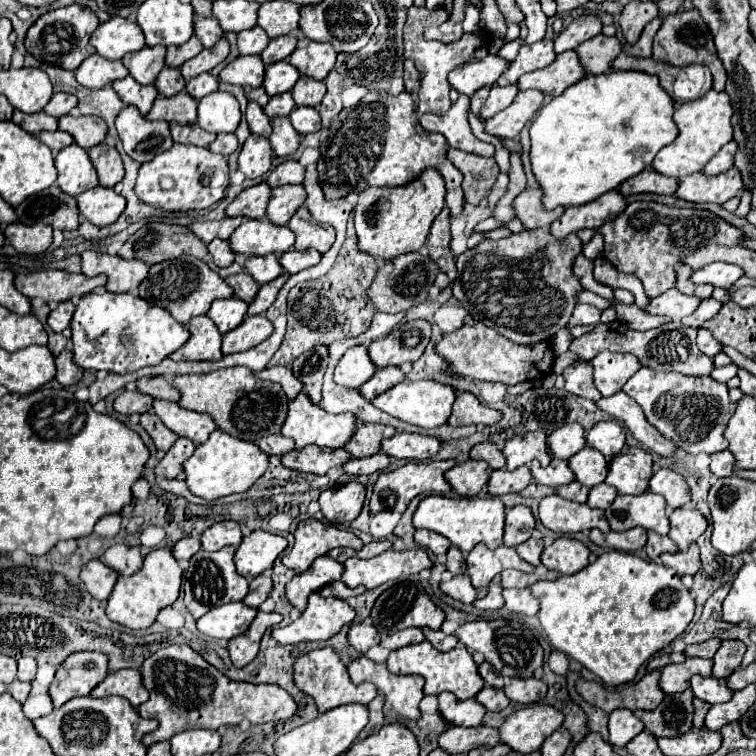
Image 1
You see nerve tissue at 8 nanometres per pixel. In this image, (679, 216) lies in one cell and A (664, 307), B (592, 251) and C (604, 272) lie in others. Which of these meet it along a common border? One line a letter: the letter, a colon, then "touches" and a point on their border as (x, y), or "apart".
A: touches (662, 292)
B: touches (603, 241)
C: touches (627, 273)

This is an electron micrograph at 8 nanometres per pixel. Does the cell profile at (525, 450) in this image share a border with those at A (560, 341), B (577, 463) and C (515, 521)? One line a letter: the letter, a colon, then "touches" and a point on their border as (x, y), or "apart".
A: apart
B: apart
C: apart

